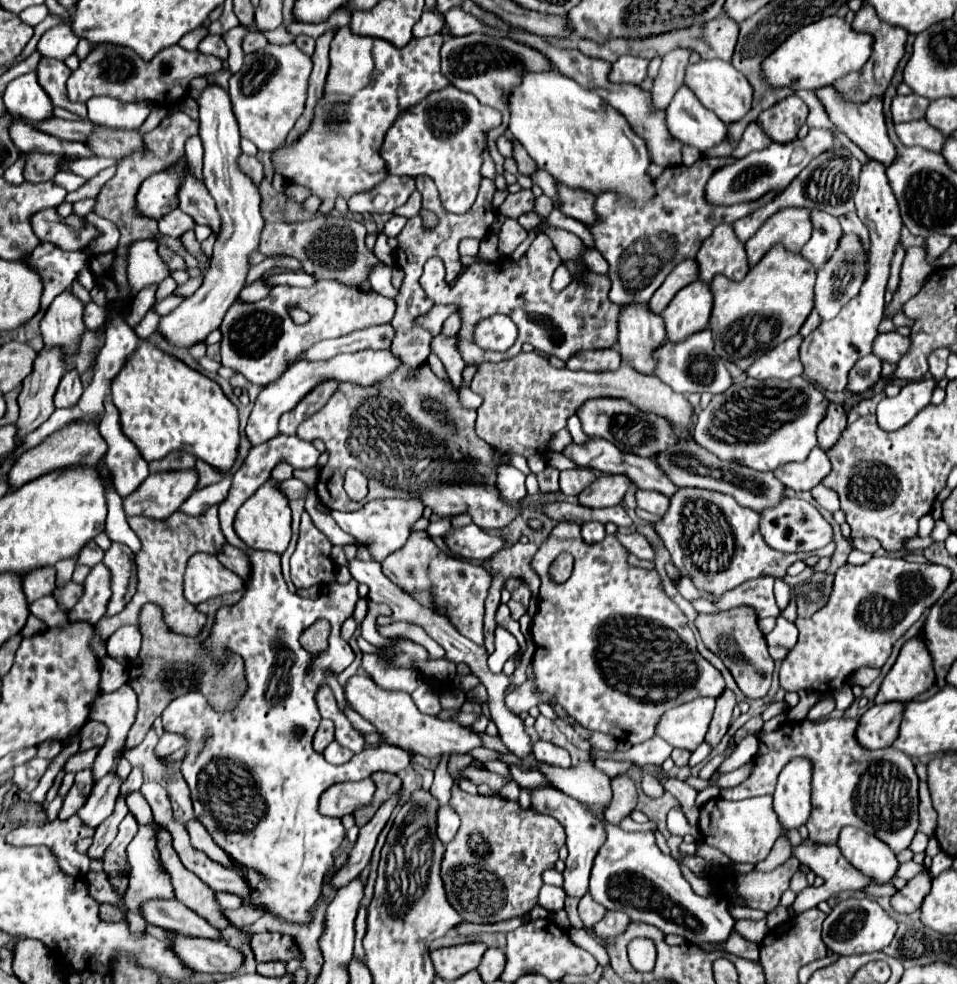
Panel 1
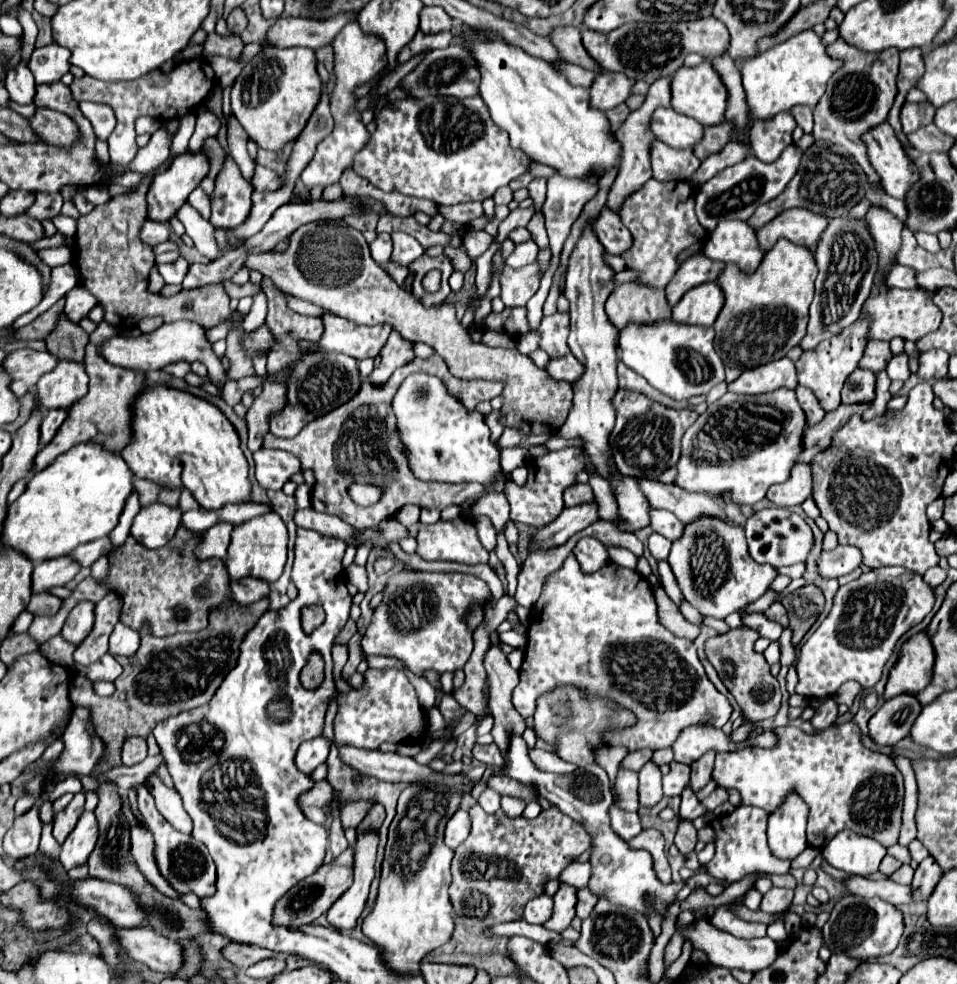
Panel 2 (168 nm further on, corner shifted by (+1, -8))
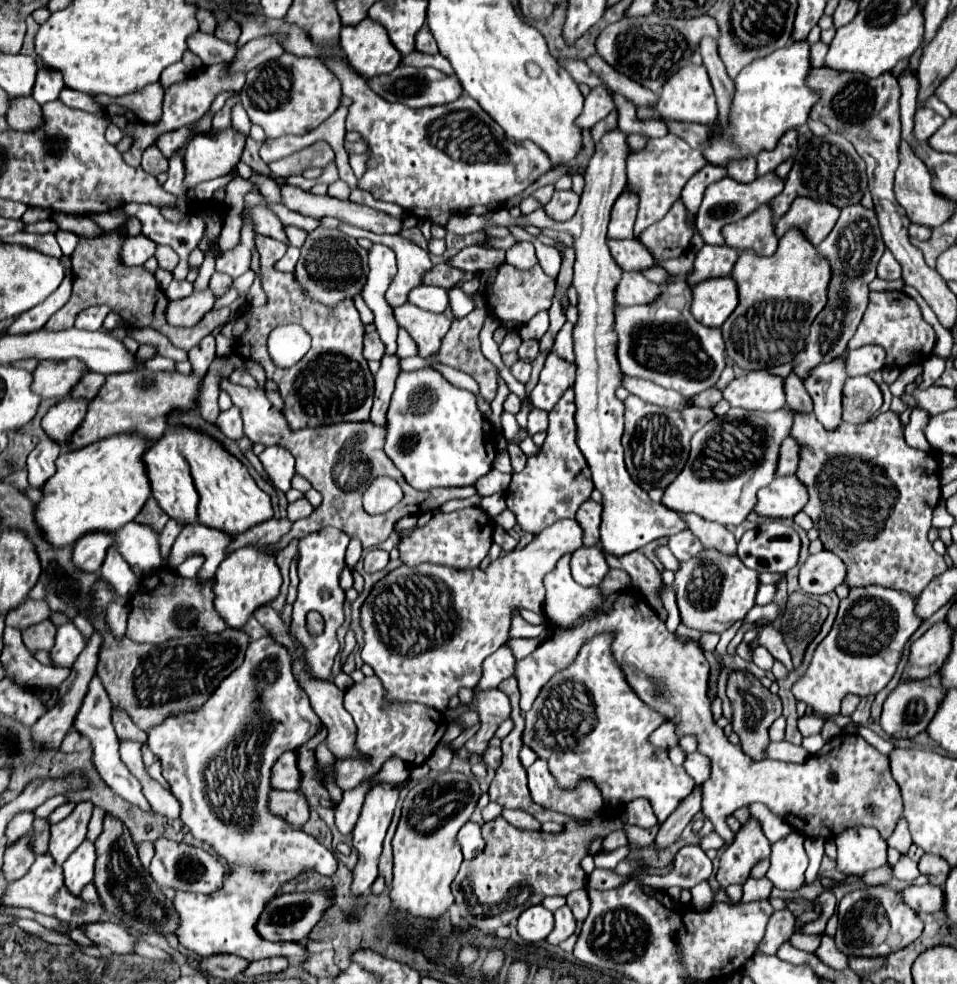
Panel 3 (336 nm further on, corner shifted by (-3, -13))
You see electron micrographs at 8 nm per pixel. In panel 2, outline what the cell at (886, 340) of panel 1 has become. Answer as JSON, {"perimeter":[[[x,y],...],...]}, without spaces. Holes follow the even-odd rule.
{"perimeter":[[[868,341],[866,349],[864,349],[864,357],[860,359],[858,367],[878,373],[878,371],[886,369],[886,363],[890,359],[892,359],[892,353],[890,353],[888,341]]]}

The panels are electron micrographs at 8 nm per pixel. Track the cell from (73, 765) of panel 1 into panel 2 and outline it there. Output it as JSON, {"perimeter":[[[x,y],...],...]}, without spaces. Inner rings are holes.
{"perimeter":[[[66,777],[64,781],[60,781],[60,783],[52,789],[48,801],[56,801],[56,799],[62,797],[64,793],[78,793],[80,789],[82,789],[82,785],[80,785],[80,781],[78,781],[76,777]]]}

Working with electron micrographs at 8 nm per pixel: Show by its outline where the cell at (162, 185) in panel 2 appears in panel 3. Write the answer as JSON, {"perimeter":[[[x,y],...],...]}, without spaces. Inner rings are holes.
{"perimeter":[[[232,128],[194,136],[184,154],[184,188],[192,190],[206,180],[230,174],[242,150],[244,136]]]}

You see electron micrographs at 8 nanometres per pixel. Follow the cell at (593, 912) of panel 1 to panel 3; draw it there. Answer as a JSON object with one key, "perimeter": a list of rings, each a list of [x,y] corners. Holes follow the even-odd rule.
{"perimeter":[[[576,890],[574,894],[568,894],[566,904],[572,908],[572,914],[576,920],[584,920],[590,912],[590,898],[586,890]]]}

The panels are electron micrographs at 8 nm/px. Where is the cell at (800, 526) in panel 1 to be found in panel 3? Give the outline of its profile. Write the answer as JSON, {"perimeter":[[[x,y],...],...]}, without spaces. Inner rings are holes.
{"perimeter":[[[772,520],[744,532],[738,556],[756,572],[788,572],[798,564],[800,546],[800,536],[792,526]]]}

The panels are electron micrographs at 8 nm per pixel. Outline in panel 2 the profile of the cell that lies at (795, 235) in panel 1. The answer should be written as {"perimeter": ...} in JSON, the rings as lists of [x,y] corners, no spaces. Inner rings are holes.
{"perimeter":[[[788,209],[774,217],[768,225],[758,229],[758,241],[764,251],[772,249],[780,237],[788,237],[796,245],[806,245],[808,249],[816,245],[828,219],[816,215],[808,209]]]}

